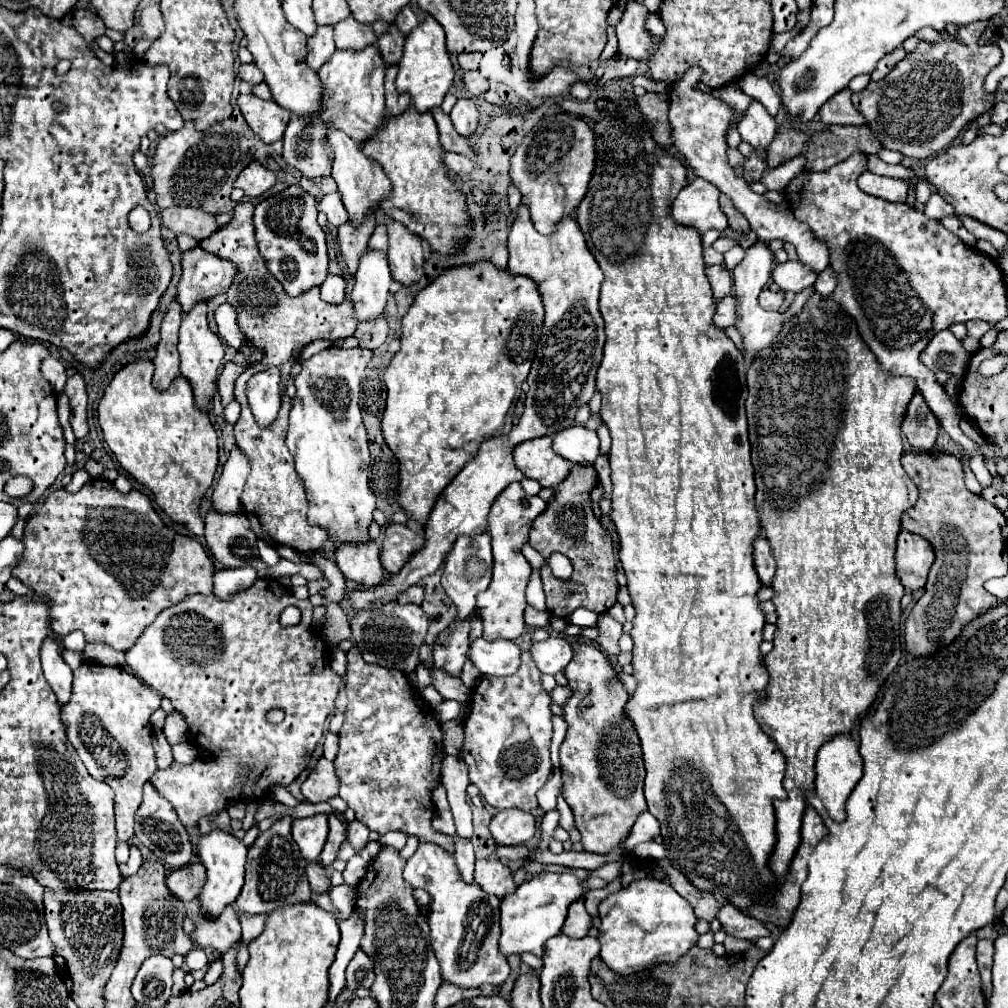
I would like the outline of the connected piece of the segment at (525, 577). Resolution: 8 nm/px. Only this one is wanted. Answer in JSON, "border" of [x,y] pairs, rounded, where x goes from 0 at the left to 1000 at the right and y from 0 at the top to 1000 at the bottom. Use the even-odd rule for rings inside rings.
{"border":[[[507,479],[489,499],[487,507],[485,507],[485,531],[489,535],[489,574],[487,574],[487,580],[475,588],[473,592],[473,610],[479,614],[479,632],[489,636],[489,634],[513,634],[517,628],[519,628],[519,604],[523,602],[523,596],[521,596],[521,582],[525,578],[525,572],[527,572],[527,561],[525,557],[519,553],[517,545],[519,541],[523,539],[523,531],[525,531],[525,525],[531,517],[533,511],[537,511],[541,507],[543,499],[537,495],[537,493],[525,493],[521,491],[521,487],[517,485],[517,479]]]}

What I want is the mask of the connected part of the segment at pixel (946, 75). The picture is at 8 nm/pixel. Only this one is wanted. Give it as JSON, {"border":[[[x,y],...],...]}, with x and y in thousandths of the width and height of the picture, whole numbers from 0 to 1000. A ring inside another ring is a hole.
{"border":[[[981,21],[959,25],[951,29],[951,39],[945,41],[936,41],[932,45],[928,43],[912,43],[908,51],[900,53],[900,57],[888,64],[888,68],[874,80],[862,82],[860,88],[854,92],[846,92],[844,100],[850,106],[850,110],[860,118],[860,126],[864,128],[866,136],[884,150],[892,150],[898,156],[906,158],[920,158],[926,156],[928,152],[936,150],[941,146],[949,134],[955,130],[955,126],[969,114],[977,112],[985,104],[985,94],[977,94],[975,90],[975,78],[977,74],[991,64],[995,53],[993,47],[987,45],[969,45],[975,29],[979,27]]]}

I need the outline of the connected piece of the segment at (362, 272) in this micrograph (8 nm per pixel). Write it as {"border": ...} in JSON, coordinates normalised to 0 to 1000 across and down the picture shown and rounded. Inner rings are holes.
{"border":[[[364,247],[354,263],[352,285],[348,297],[352,301],[352,314],[356,318],[372,316],[380,311],[388,283],[388,269],[380,249]]]}

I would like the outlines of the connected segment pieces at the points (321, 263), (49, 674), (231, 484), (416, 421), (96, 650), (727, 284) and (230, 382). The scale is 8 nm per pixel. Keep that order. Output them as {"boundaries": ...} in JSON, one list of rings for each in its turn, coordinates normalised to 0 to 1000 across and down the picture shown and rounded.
{"boundaries":[[[[289,184],[253,203],[251,217],[257,249],[273,277],[289,293],[299,293],[301,289],[318,283],[324,275],[324,233],[314,221],[314,211],[313,193],[301,189],[297,184]]],[[[53,630],[45,632],[45,636],[43,636],[41,660],[43,660],[45,674],[51,680],[51,684],[55,686],[59,697],[66,697],[70,691],[70,664],[63,656],[59,636]]],[[[233,441],[227,449],[225,459],[221,461],[221,469],[215,477],[215,483],[211,487],[211,503],[221,509],[237,509],[237,493],[241,489],[241,481],[247,473],[249,461],[245,457],[245,451],[237,441]]],[[[481,257],[443,265],[414,291],[400,314],[398,346],[382,366],[384,404],[378,422],[386,445],[396,455],[396,501],[414,519],[422,521],[439,485],[473,451],[475,441],[499,426],[517,390],[517,380],[525,372],[529,358],[525,350],[535,340],[539,318],[541,307],[533,281],[521,273],[507,273]]],[[[86,638],[82,652],[90,654],[98,660],[110,660],[110,662],[122,662],[124,660],[124,648],[114,646],[112,642],[102,640],[102,638]]],[[[717,263],[701,265],[699,269],[701,269],[703,281],[705,281],[705,287],[707,287],[707,295],[709,295],[709,299],[713,299],[715,295],[719,295],[719,293],[725,291],[727,277],[725,277],[725,271],[723,271]]],[[[225,360],[223,366],[219,368],[219,374],[215,378],[215,384],[217,384],[217,392],[219,392],[221,402],[227,402],[231,398],[231,382],[233,382],[233,376],[241,368],[243,368],[243,364],[237,364],[233,360]]]]}

